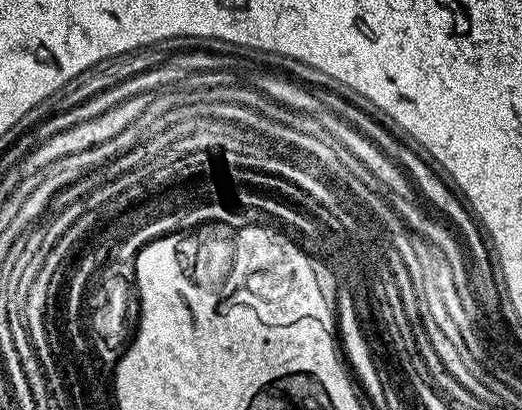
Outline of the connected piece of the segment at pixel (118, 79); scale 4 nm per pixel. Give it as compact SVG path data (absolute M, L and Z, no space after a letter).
M170 37L166 41L142 45L138 49L130 49L126 53L114 53L114 57L102 57L102 61L94 61L94 65L90 65L90 69L82 69L82 73L78 73L78 77L70 77L70 81L66 81L66 85L62 85L62 89L50 93L50 97L46 97L46 101L34 105L34 109L30 109L30 113L26 113L26 117L22 117L20 127L35 129L49 117L74 109L74 105L82 105L90 97L102 95L105 91L130 81L130 77L138 77L150 69L161 67L163 63L170 63L184 57L180 55L190 53L200 53L200 43L196 43L196 37L186 37L185 39Z

